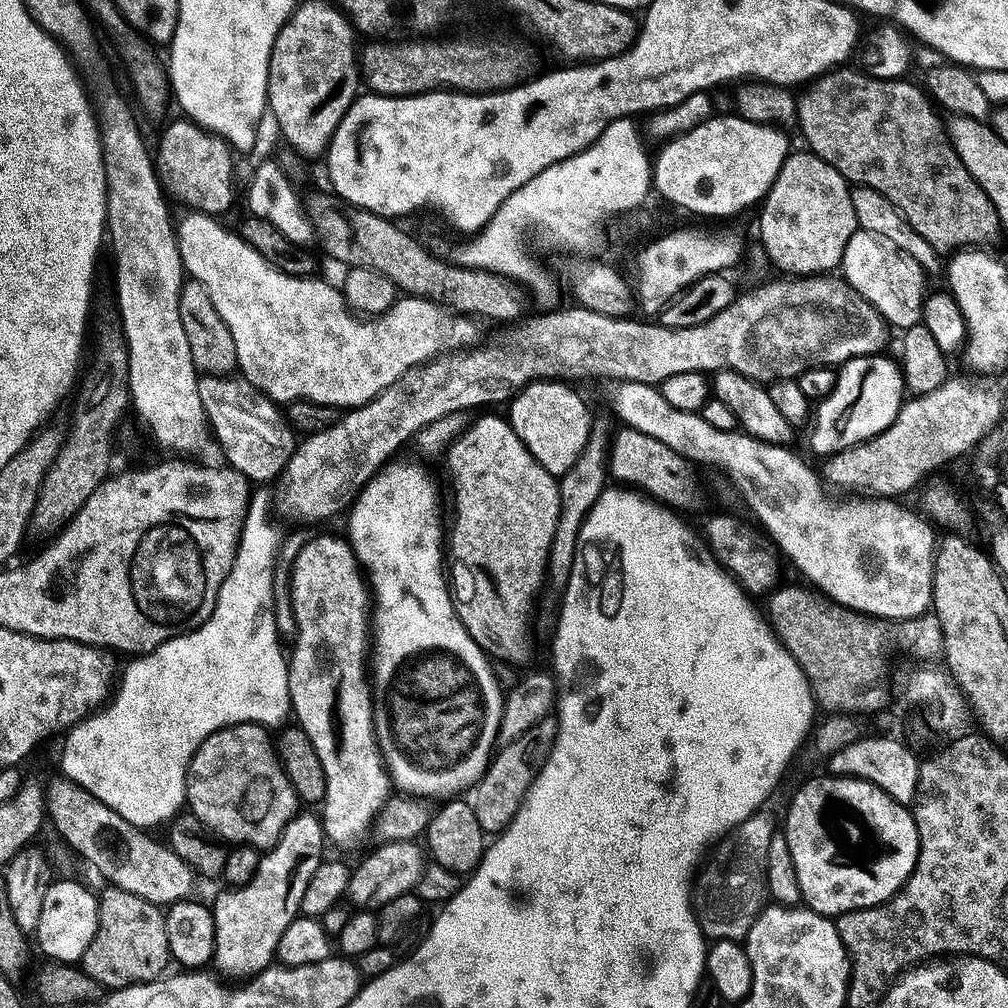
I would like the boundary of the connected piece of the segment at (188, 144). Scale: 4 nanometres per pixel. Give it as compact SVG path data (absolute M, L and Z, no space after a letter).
M179 119L165 130L164 138L160 142L160 152L158 148L158 171L161 181L173 197L176 195L182 203L189 204L187 206L189 209L204 212L207 216L223 217L223 212L230 211L232 203L236 200L235 158L237 157L234 155L234 149L227 140L206 131L205 128L198 127L193 120Z

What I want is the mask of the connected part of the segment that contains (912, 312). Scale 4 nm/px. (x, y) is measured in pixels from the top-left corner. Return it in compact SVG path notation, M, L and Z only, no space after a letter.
M857 229L846 246L840 272L851 288L874 305L893 329L900 328L899 331L905 332L923 323L928 273L895 241L879 233Z

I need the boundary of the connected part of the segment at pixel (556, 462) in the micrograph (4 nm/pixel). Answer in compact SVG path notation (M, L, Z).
M542 380L521 388L519 396L510 404L512 429L518 438L522 438L526 450L534 454L536 461L557 478L563 478L567 472L574 470L594 434L592 412L587 402L572 388L575 387L568 382Z

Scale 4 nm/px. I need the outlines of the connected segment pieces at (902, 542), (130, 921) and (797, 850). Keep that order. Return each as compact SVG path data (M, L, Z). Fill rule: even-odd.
M831 495L824 498L824 502L820 506L814 506L802 514L798 514L798 518L792 516L794 524L792 530L788 532L790 538L790 546L792 552L787 559L793 563L809 580L807 583L813 589L819 590L829 600L836 601L841 608L861 613L869 618L875 618L885 622L903 622L905 620L918 620L929 615L930 609L933 607L934 601L932 591L934 590L934 578L936 577L936 549L938 547L938 535L920 516L915 516L908 508L903 508L903 503L897 502L892 498L840 498L844 500L835 500Z
M105 887L100 902L100 925L94 942L90 944L90 950L86 950L82 961L82 969L95 982L100 982L107 990L119 990L132 988L135 984L152 984L161 979L169 971L168 964L173 963L170 950L170 934L166 934L166 922L168 917L165 909L159 904L146 902L146 898L138 898L121 888Z
M812 778L807 781L808 796L812 796L812 800L816 800L816 804L812 804L812 812L816 812L816 816L812 816L812 820L808 820L808 848L800 848L800 844L791 845L794 866L797 867L798 882L801 884L803 903L811 908L813 912L818 913L819 916L839 918L847 912L860 912L864 908L876 908L880 904L886 904L904 889L904 884L912 877L914 870L918 866L920 831L916 825L915 815L905 805L894 802L894 798L890 798L890 794L883 792L876 784L871 784L865 780L850 780L847 778L827 779L815 780Z

